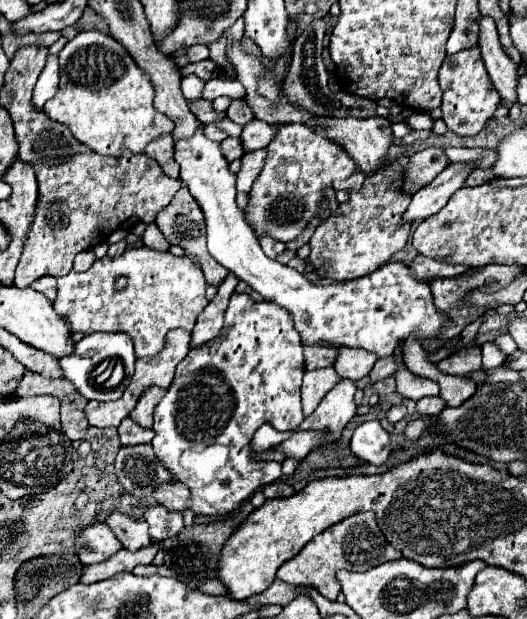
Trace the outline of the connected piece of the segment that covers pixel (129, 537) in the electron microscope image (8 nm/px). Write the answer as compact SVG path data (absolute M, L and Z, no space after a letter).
M112 513L106 519L106 525L114 531L114 535L120 539L122 547L128 551L138 551L142 547L150 545L150 535L148 535L148 523L146 521L134 521L126 515Z

